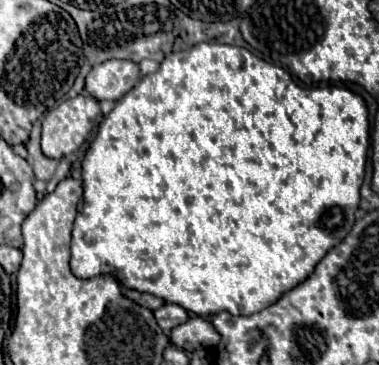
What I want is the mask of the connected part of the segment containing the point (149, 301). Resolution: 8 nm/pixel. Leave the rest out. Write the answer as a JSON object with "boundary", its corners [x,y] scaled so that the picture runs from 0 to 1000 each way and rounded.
{"boundary":[[[327,786],[327,808],[343,814],[343,819],[354,819],[364,836],[391,841],[391,847],[401,847],[401,852],[433,836],[433,819],[422,819],[422,814],[412,814],[412,808],[396,808],[396,803],[369,803],[369,797],[332,792],[332,786]]]}

